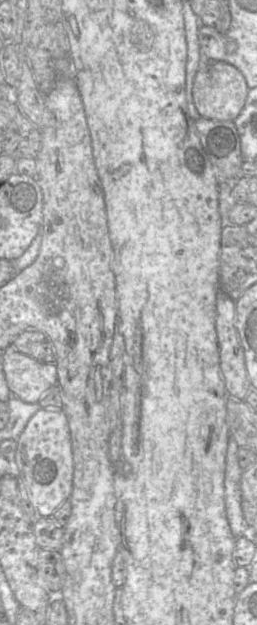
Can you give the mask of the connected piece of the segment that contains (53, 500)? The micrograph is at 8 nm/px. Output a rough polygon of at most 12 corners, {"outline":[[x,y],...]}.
{"outline":[[40,408],[17,439],[16,467],[41,517],[70,499],[67,417]]}

